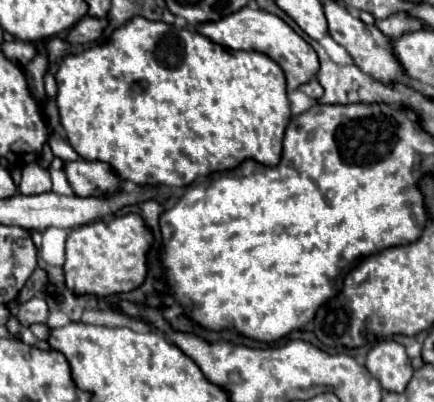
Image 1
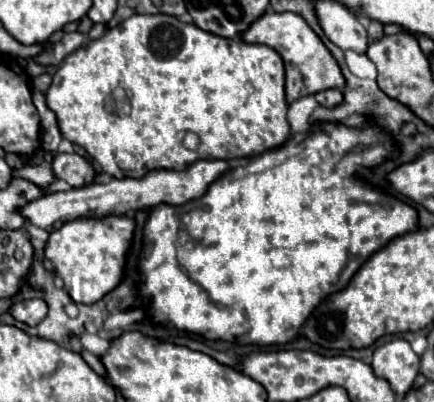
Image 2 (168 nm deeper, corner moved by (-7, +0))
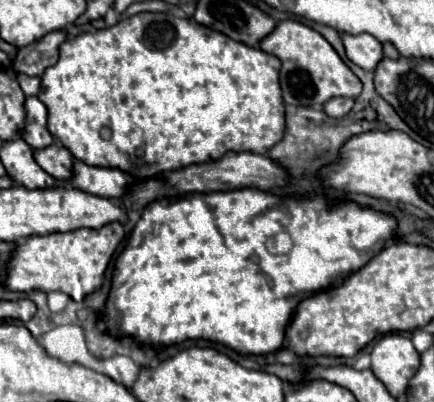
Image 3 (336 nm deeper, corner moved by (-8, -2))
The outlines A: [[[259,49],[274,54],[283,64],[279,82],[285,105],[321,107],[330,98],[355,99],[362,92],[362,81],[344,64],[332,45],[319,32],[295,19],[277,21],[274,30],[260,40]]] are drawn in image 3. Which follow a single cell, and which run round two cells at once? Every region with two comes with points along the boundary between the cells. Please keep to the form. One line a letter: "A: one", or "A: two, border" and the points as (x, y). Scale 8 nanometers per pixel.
A: one

